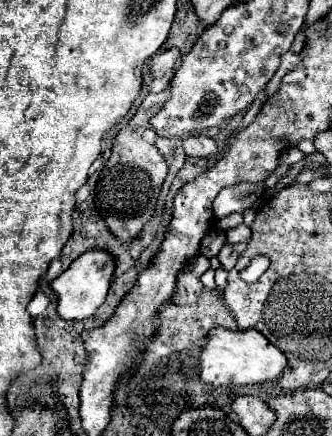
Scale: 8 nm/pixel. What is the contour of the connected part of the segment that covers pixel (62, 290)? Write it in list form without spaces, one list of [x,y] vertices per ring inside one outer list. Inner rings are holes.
[[[91,248],[83,252],[61,276],[57,276],[51,282],[51,288],[59,298],[59,304],[57,304],[59,316],[65,320],[81,320],[81,318],[93,316],[95,310],[105,302],[113,270],[115,270],[115,258],[107,250]]]

